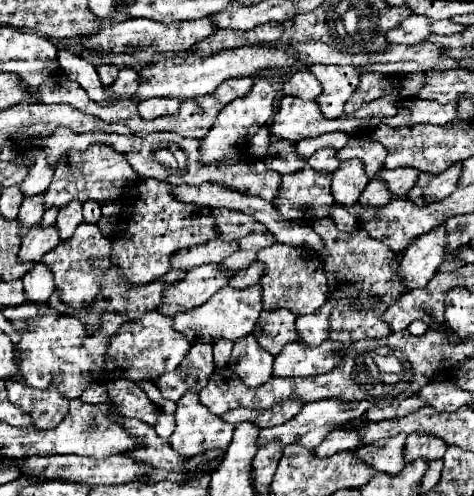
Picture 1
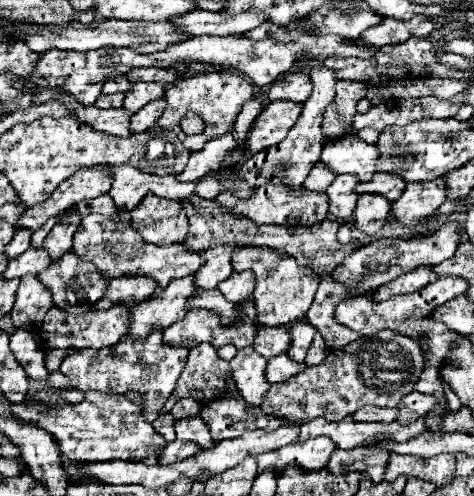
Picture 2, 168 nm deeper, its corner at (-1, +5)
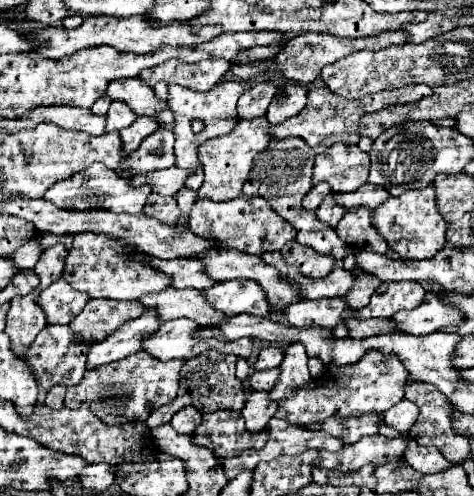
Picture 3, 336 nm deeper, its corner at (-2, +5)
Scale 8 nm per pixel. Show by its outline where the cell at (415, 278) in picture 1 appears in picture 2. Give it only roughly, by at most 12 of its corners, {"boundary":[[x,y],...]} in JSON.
{"boundary":[[431,267],[417,269],[381,285],[371,299],[421,291],[431,283]]}

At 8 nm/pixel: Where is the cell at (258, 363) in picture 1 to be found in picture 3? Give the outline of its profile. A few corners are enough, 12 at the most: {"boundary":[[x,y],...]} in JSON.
{"boundary":[[250,391],[240,413],[256,433],[268,427],[278,403],[266,391]]}

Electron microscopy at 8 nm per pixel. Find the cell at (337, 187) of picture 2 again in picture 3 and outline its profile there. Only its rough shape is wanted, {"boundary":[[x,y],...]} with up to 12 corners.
{"boundary":[[328,193],[316,209],[318,219],[336,227],[346,209]]}

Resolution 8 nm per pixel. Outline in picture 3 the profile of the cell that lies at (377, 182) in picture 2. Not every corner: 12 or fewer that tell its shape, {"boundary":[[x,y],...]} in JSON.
{"boundary":[[366,183],[352,193],[336,193],[344,209],[376,209],[388,197],[380,185]]}

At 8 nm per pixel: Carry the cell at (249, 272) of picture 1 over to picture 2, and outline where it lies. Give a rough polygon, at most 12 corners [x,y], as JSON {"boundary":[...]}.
{"boundary":[[231,273],[217,289],[231,303],[253,301],[253,273]]}

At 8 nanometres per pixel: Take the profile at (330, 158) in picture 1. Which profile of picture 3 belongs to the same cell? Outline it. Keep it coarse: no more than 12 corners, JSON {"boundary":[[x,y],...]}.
{"boundary":[[320,181],[308,191],[302,205],[316,211],[328,193],[330,185]]}

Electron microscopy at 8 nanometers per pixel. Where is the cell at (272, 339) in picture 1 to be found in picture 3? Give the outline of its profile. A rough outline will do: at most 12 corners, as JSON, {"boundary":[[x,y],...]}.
{"boundary":[[278,345],[260,351],[254,369],[278,367],[284,353]]}

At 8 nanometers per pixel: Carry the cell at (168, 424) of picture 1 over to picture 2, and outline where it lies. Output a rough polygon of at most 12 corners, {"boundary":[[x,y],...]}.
{"boundary":[[201,417],[175,423],[177,439],[211,449],[215,443]]}

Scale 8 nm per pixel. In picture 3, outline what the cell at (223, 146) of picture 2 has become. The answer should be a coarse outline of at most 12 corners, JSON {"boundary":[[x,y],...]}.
{"boundary":[[190,169],[164,171],[132,177],[132,185],[154,185],[160,195],[176,195]]}

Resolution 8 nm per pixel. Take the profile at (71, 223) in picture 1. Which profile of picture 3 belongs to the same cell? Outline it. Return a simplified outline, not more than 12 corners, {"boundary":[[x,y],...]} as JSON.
{"boundary":[[48,247],[36,263],[40,289],[62,275],[66,247]]}

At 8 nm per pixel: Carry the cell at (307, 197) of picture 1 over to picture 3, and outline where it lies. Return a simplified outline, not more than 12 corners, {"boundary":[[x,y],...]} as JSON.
{"boundary":[[264,197],[198,199],[190,231],[244,253],[296,237]]}

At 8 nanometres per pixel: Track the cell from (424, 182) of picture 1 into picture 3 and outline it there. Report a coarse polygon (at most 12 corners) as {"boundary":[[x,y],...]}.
{"boundary":[[434,185],[390,197],[372,223],[404,259],[434,257],[446,219]]}

